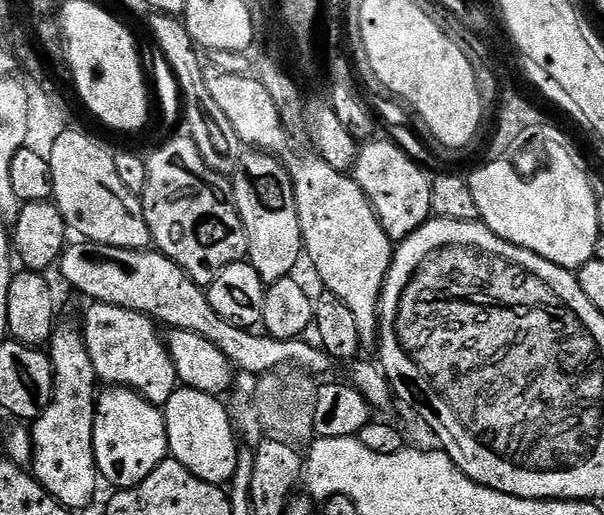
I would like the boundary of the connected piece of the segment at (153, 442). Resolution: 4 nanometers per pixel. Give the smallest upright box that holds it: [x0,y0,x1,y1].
[94,386,169,489]

